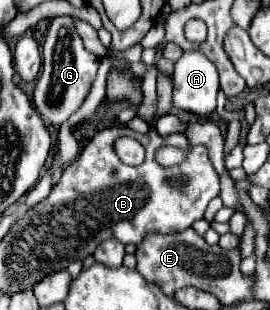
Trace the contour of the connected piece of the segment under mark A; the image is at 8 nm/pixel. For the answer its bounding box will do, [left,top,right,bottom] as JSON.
[173,52,217,116]

